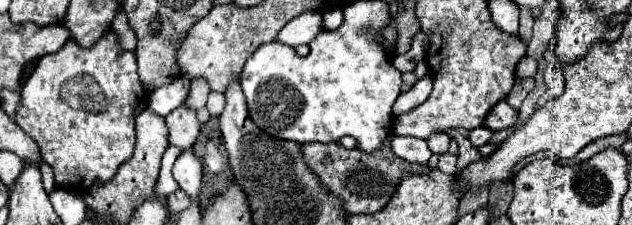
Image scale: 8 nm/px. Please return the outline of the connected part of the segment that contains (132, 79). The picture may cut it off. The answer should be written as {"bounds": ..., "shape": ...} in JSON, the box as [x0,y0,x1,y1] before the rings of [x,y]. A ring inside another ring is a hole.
{"bounds":[16,32,146,196],"shape":[[[114,32],[100,38],[90,50],[80,48],[72,38],[54,54],[46,54],[28,82],[22,86],[22,102],[16,114],[16,124],[40,148],[42,160],[52,166],[56,186],[66,186],[70,192],[82,196],[92,186],[108,182],[116,170],[134,152],[134,120],[146,108],[146,92],[136,72],[134,52],[120,48]]]}

